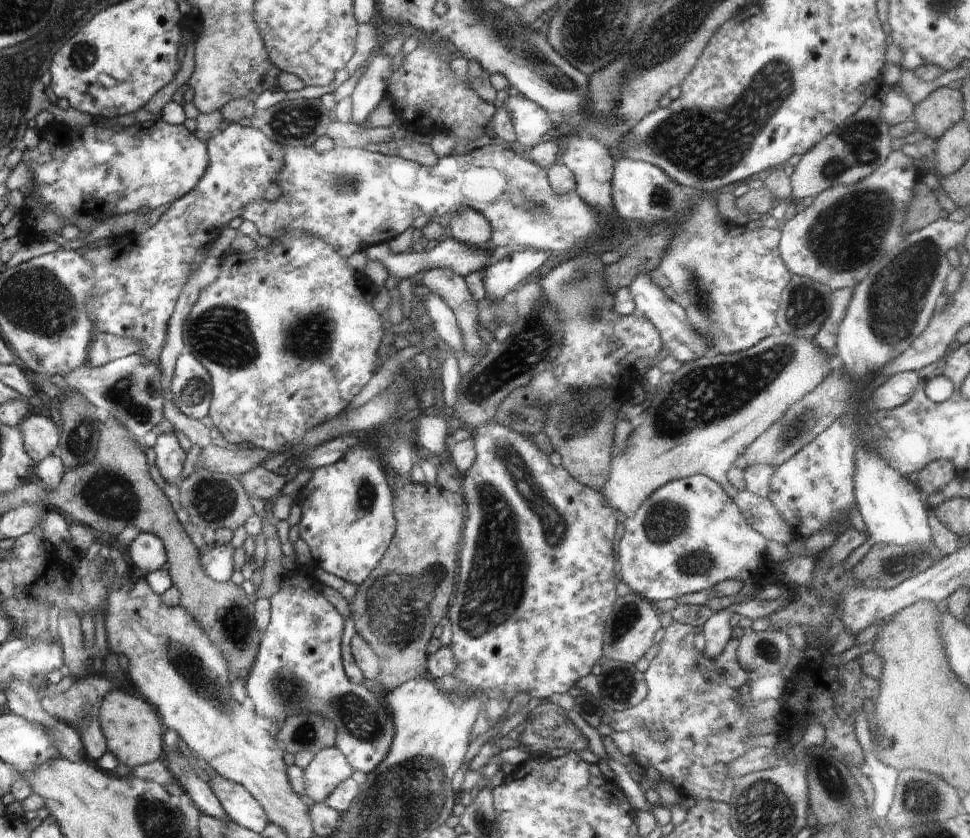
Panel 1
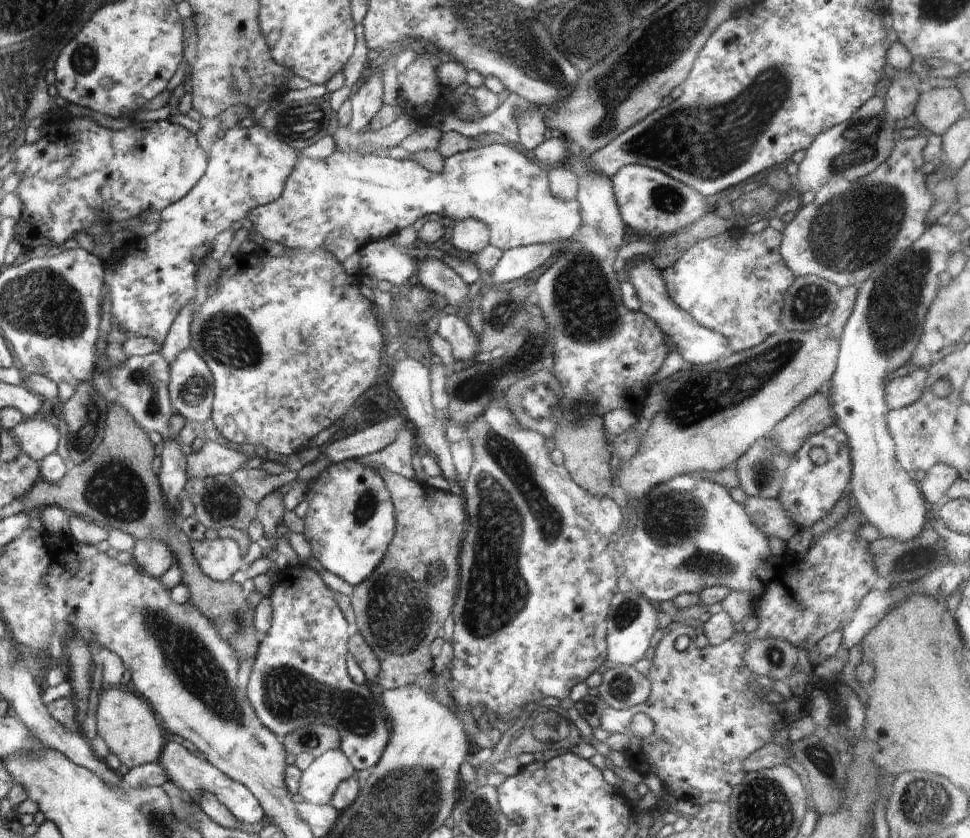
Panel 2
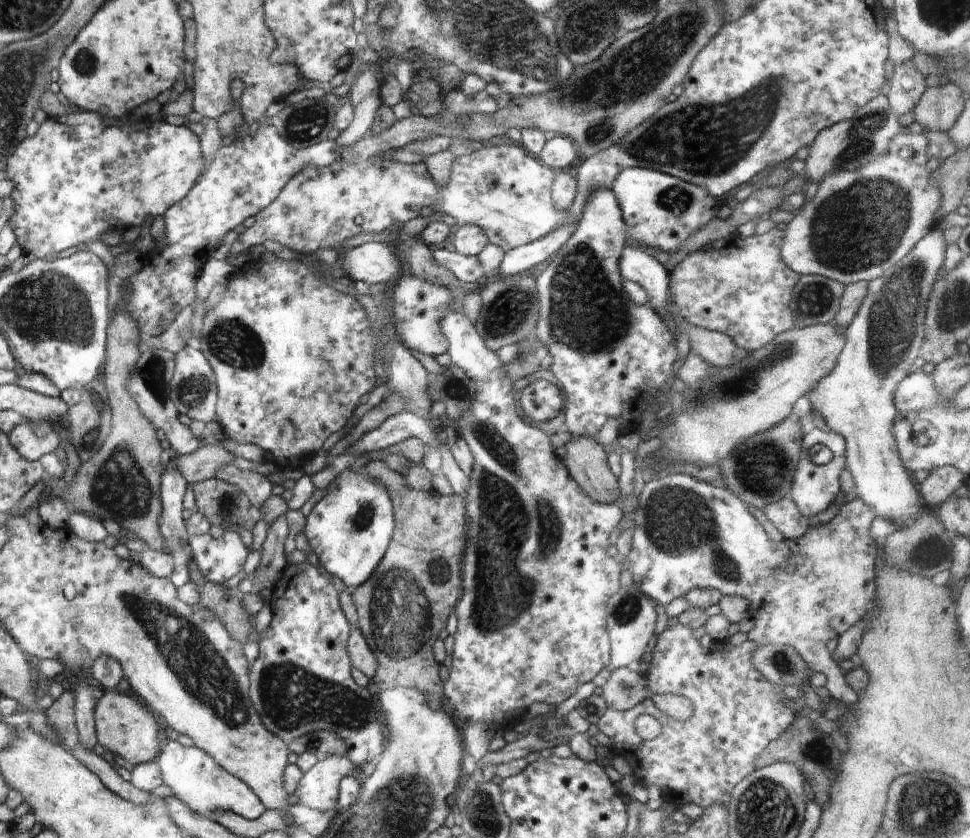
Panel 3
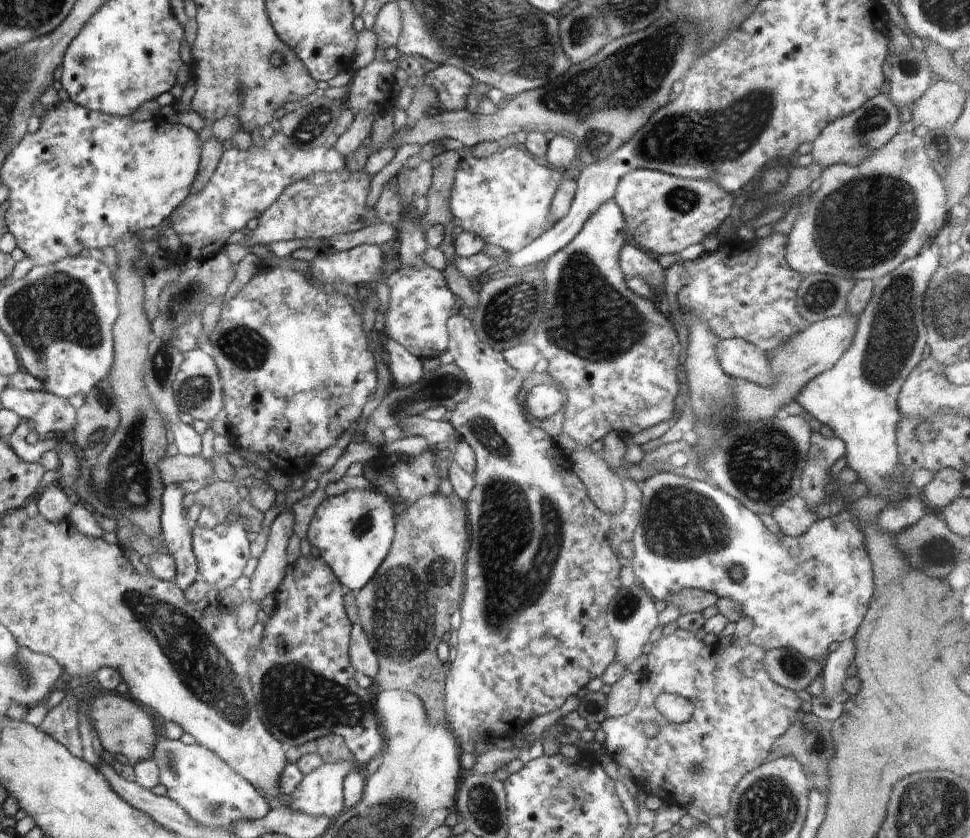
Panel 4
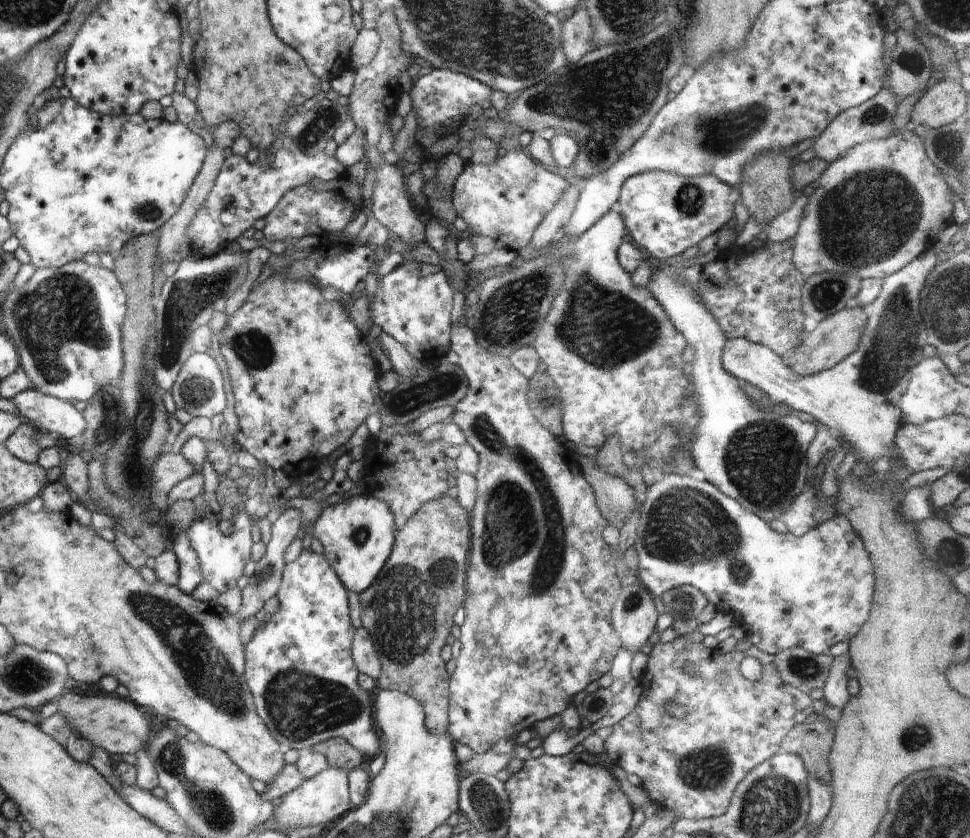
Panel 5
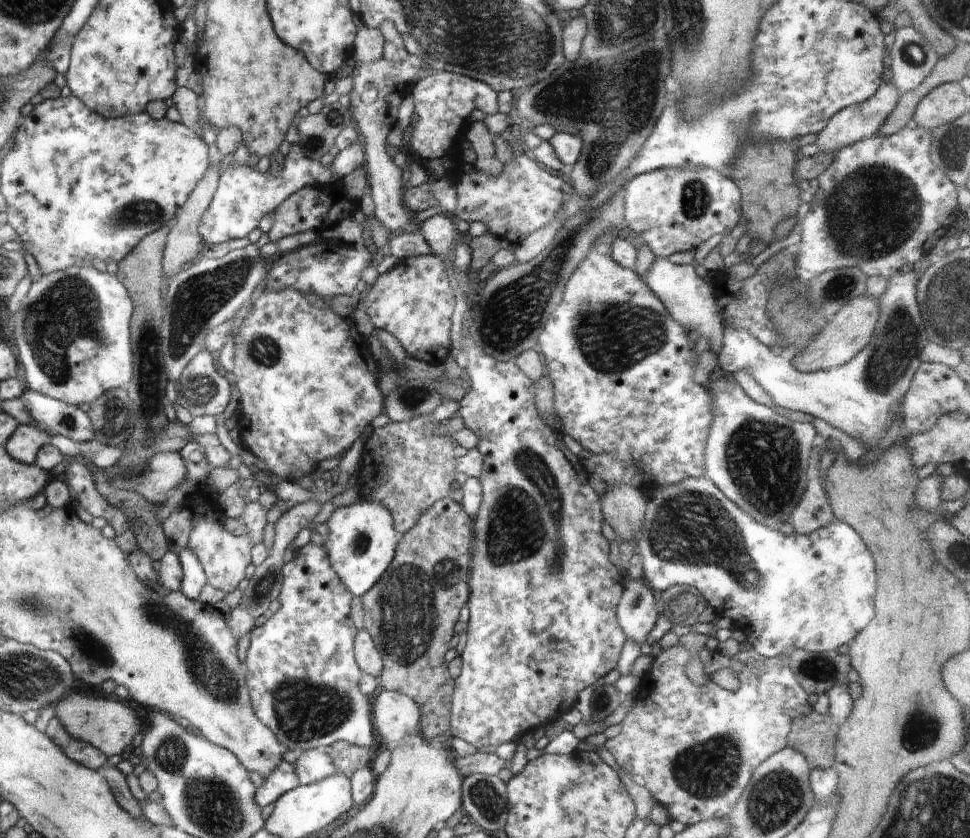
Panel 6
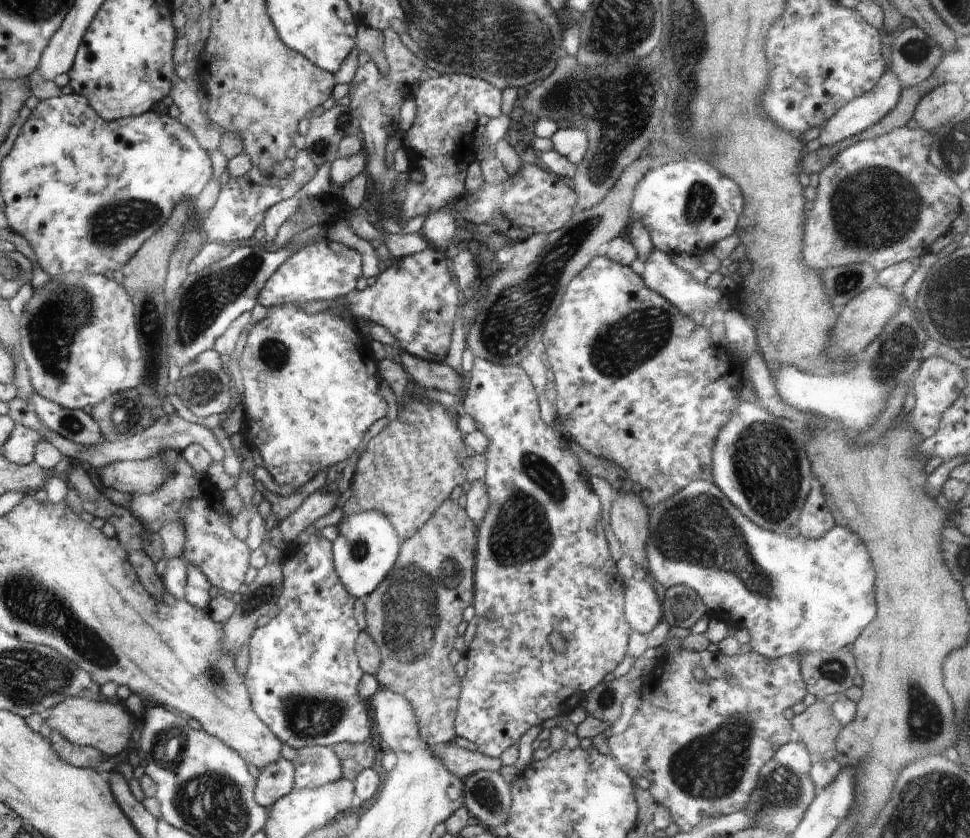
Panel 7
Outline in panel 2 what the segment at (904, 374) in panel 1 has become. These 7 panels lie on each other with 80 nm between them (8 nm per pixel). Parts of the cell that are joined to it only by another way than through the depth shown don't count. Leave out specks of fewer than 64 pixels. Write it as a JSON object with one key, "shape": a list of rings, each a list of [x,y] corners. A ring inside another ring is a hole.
{"shape":[[[918,368],[908,376],[896,378],[889,382],[887,391],[887,402],[892,410],[901,410],[916,403],[928,386],[927,370]]]}

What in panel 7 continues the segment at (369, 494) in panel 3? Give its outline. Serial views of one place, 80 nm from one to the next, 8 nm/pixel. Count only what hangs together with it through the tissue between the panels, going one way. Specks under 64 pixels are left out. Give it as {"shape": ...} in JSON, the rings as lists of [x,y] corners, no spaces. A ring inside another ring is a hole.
{"shape":[[[377,510],[343,516],[338,530],[338,536],[333,541],[336,572],[348,594],[355,599],[366,598],[392,570],[402,542],[387,516]]]}

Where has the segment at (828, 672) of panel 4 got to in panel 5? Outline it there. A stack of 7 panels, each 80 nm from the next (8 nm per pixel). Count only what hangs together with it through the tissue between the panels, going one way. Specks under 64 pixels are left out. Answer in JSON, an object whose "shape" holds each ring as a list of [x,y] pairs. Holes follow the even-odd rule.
{"shape":[[[849,654],[835,657],[828,680],[821,688],[827,704],[843,711],[845,704],[850,700],[847,682],[849,678],[846,672],[850,668]]]}

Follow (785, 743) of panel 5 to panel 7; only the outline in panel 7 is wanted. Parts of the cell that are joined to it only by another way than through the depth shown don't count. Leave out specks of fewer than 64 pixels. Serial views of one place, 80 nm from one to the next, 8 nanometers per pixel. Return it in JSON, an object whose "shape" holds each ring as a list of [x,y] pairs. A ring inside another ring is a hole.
{"shape":[[[817,700],[791,720],[797,734],[796,740],[807,746],[812,761],[834,759],[836,756],[835,740],[842,726],[831,706]]]}

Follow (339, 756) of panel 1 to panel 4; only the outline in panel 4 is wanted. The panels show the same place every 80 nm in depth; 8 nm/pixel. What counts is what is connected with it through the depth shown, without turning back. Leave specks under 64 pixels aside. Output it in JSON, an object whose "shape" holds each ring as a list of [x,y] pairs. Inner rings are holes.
{"shape":[[[348,760],[323,763],[303,776],[292,796],[290,808],[310,816],[330,816],[334,820],[343,813],[344,778],[357,769]]]}

